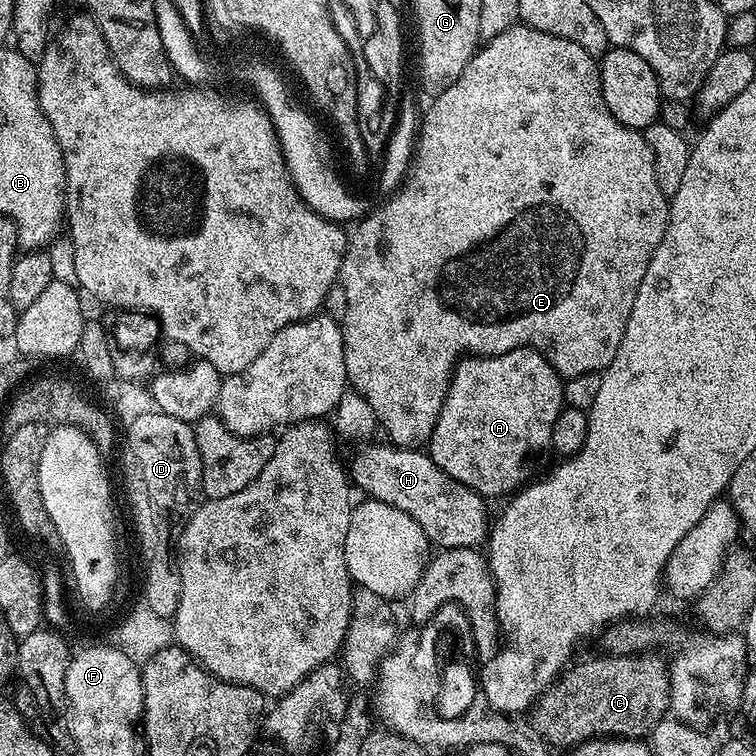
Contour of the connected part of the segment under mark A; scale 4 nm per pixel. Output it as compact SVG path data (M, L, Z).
M515 348L506 354L498 354L497 356L474 356L468 354L457 360L456 366L452 370L452 381L448 384L448 393L442 402L442 410L438 414L438 422L434 426L432 436L427 442L426 451L434 463L447 476L462 482L466 487L480 493L481 496L485 498L491 498L491 496L504 496L503 498L508 498L519 492L525 484L529 483L537 475L536 467L539 466L540 459L546 454L549 455L552 447L554 422L558 418L558 414L565 407L564 380L560 373L557 372L556 367L542 353L536 351L535 348Z

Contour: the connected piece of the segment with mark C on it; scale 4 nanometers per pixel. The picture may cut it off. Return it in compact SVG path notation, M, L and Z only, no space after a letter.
M654 652L633 654L631 656L618 656L615 654L606 654L604 656L604 658L594 658L580 664L578 662L569 667L543 695L537 697L537 700L532 705L528 716L528 723L551 747L566 746L566 748L573 748L595 738L641 739L647 737L653 727L667 715L669 711L668 702L671 677L666 660L663 661L660 657L654 655Z

